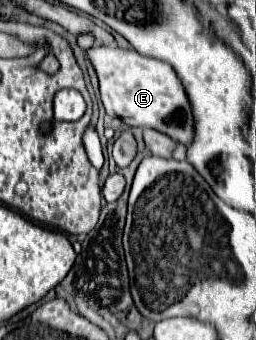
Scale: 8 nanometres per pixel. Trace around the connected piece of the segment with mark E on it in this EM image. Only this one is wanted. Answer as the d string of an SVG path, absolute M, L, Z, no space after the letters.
M104 45L92 47L90 51L86 51L86 57L92 61L98 73L102 103L112 119L120 119L132 129L156 129L182 145L190 145L194 141L194 113L188 101L188 93L184 93L172 65L152 57L144 57L132 49Z

